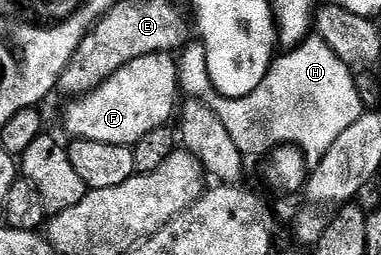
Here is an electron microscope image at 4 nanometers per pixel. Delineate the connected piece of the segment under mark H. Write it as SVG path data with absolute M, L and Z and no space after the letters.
M318 35L308 36L307 40L292 48L288 53L290 53L288 56L282 54L272 62L261 86L257 87L257 91L251 92L241 100L230 100L221 96L213 87L212 80L209 79L207 49L204 48L202 42L195 41L193 44L190 42L182 52L181 56L183 57L180 56L179 59L180 88L185 93L188 92L187 95L190 98L195 98L208 106L225 123L238 149L248 156L263 152L269 143L267 138L261 137L261 123L273 120L287 122L288 127L291 128L289 131L290 142L303 153L306 168L312 169L320 165L323 156L337 141L337 137L357 122L365 110L356 89L356 76L351 67L345 64Z

